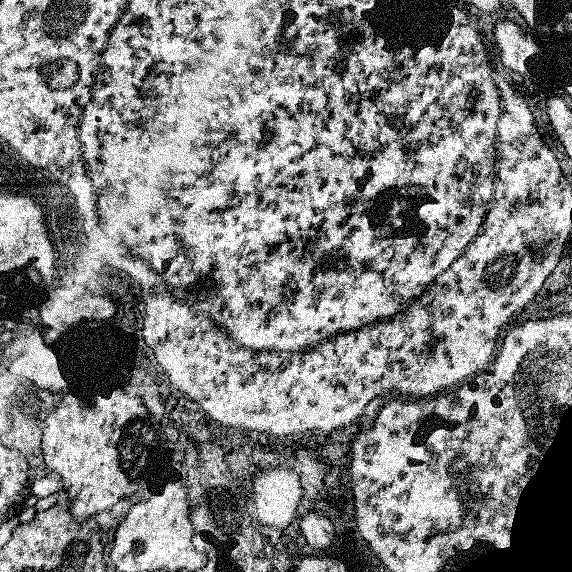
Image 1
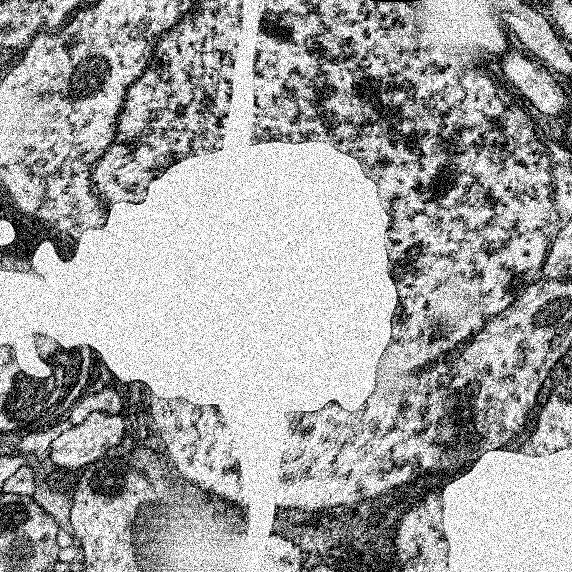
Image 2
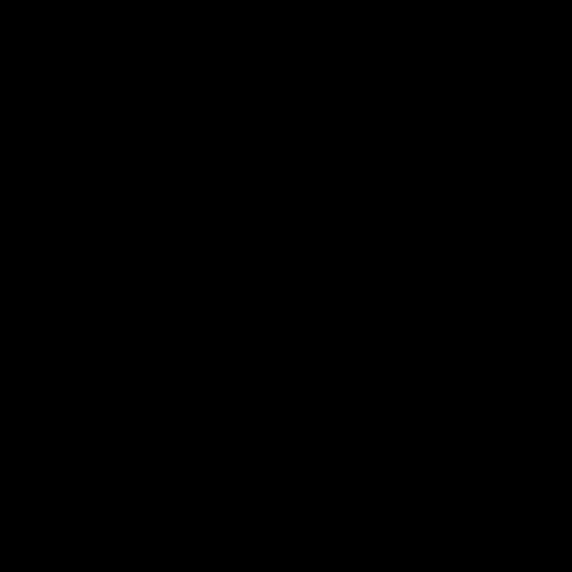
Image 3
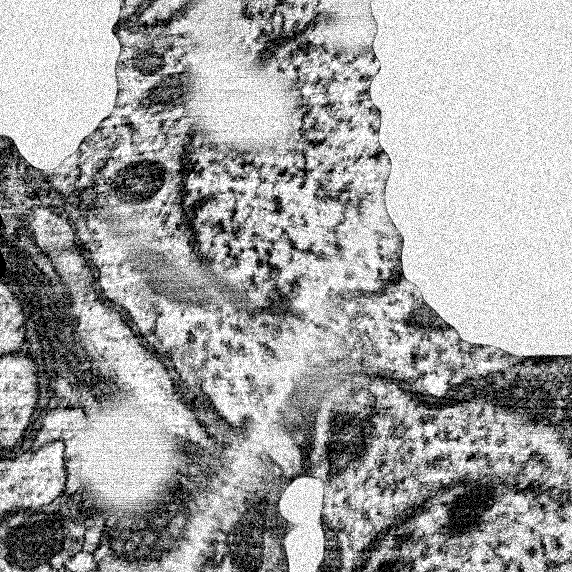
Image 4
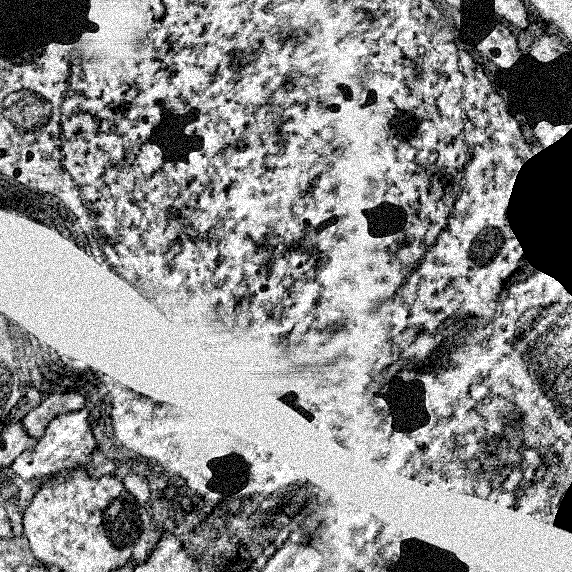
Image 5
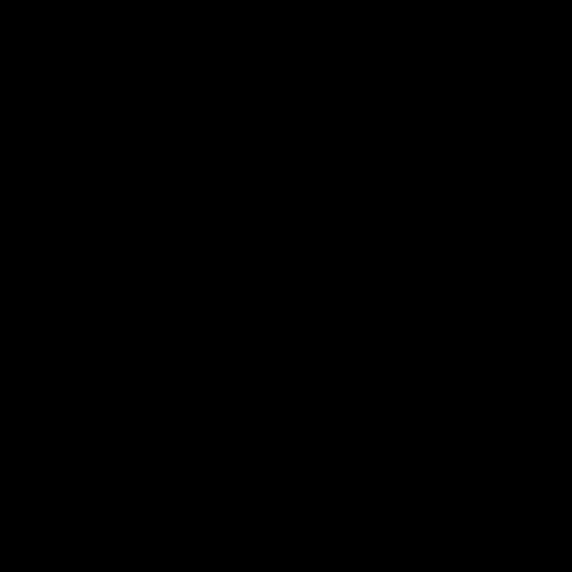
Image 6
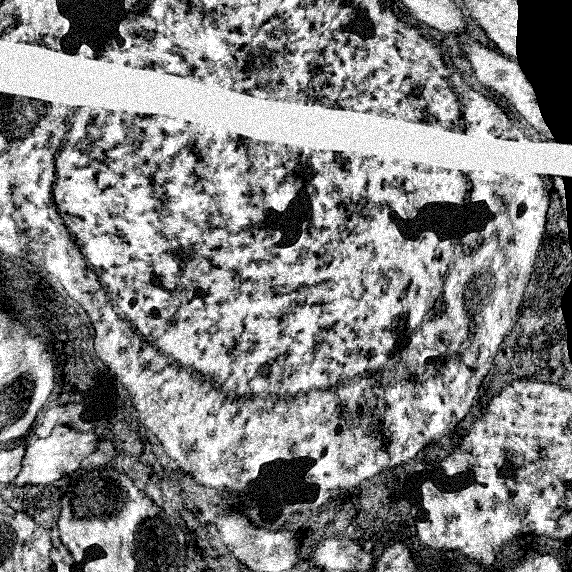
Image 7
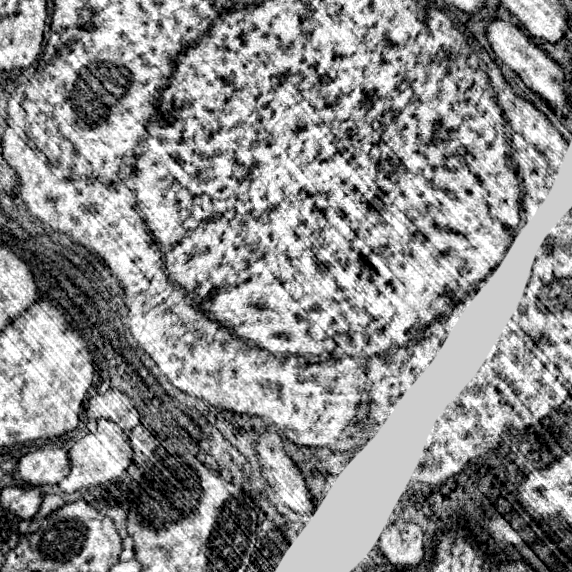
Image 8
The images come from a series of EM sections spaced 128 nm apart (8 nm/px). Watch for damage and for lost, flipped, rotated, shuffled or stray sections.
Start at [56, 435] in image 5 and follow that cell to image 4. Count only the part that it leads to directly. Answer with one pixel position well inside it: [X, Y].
[29, 482]

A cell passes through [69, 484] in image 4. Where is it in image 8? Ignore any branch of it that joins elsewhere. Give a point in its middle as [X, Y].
[142, 442]

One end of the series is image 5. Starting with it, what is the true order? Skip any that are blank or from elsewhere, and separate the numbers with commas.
5, 1, 2, 7, 8, 4

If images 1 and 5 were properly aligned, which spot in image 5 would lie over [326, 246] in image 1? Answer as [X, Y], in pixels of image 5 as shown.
[313, 254]

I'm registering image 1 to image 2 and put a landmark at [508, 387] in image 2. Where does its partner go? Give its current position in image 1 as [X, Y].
[455, 337]

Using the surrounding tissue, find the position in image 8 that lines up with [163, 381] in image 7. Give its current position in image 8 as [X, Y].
[199, 345]

